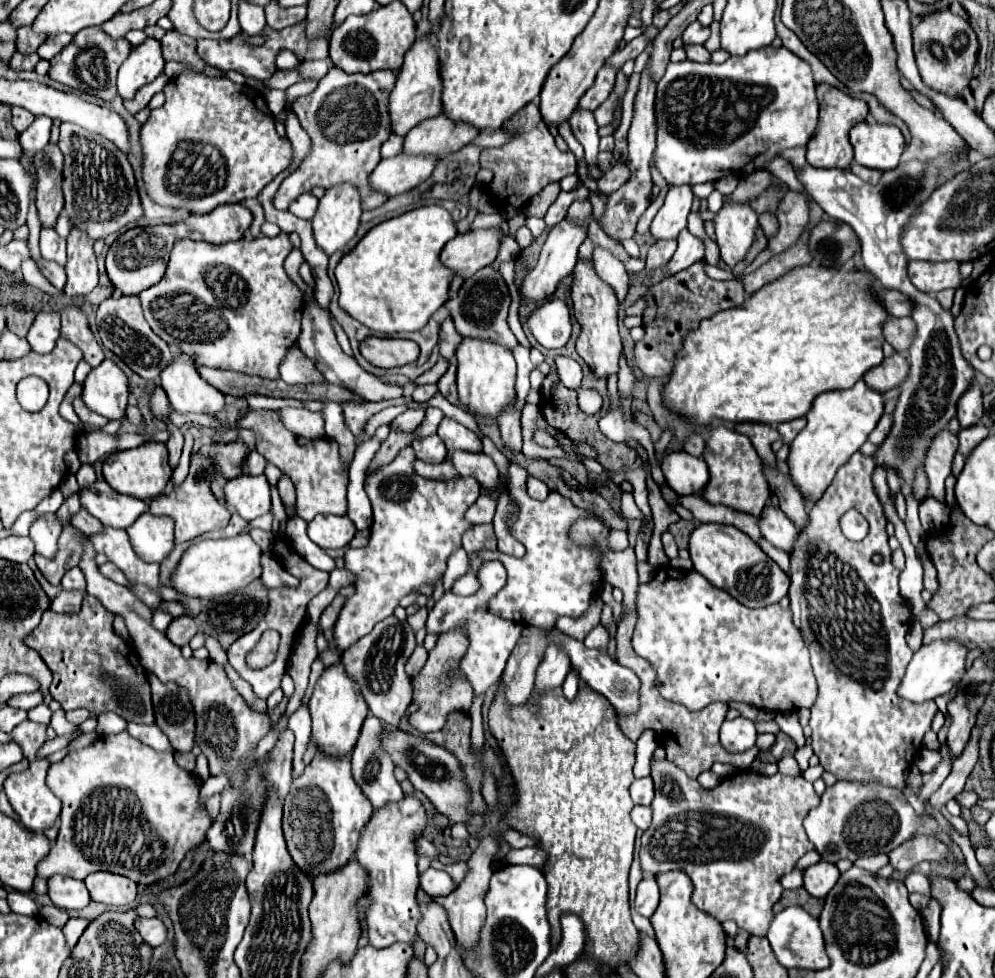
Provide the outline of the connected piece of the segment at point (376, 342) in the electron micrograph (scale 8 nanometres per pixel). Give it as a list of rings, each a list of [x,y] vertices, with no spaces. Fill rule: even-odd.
[[[368,337],[360,343],[360,353],[366,361],[376,367],[390,369],[414,363],[418,359],[418,345],[408,339],[390,339],[390,337]]]

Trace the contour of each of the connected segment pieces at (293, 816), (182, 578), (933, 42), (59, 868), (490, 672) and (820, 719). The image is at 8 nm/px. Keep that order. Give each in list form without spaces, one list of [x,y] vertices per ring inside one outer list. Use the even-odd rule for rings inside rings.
[[[318,753],[304,769],[304,773],[294,779],[292,789],[284,801],[282,829],[288,853],[300,871],[304,871],[310,879],[332,873],[354,859],[360,835],[370,817],[372,805],[352,779],[350,755],[332,759]]]
[[[248,533],[230,539],[204,539],[194,543],[182,557],[178,569],[172,575],[174,589],[186,597],[222,597],[240,587],[246,587],[262,575],[262,551],[256,547]]]
[[[936,11],[924,15],[914,27],[914,55],[922,75],[922,81],[948,95],[960,95],[960,91],[970,83],[972,69],[978,55],[978,39],[970,23],[952,11]]]
[[[128,731],[104,735],[94,745],[72,751],[62,761],[50,765],[48,787],[62,801],[62,825],[50,855],[36,867],[40,877],[60,873],[74,879],[86,879],[90,873],[108,871],[124,875],[140,887],[150,887],[176,873],[188,849],[204,841],[206,829],[212,823],[208,809],[200,805],[200,785],[196,785],[192,773],[178,767],[172,753],[158,753],[130,737]]]
[[[488,561],[480,567],[480,591],[472,597],[456,597],[454,593],[446,593],[428,613],[426,621],[426,633],[430,635],[442,635],[454,629],[462,629],[468,639],[468,651],[458,661],[458,667],[454,673],[462,675],[474,691],[474,697],[484,697],[486,691],[496,683],[496,677],[502,675],[504,663],[508,661],[512,649],[522,639],[522,627],[518,623],[512,623],[508,619],[500,619],[500,615],[488,611],[488,603],[492,601],[492,595],[500,591],[506,583],[506,569],[500,561]]]
[[[852,455],[844,463],[832,485],[826,489],[822,499],[810,511],[808,527],[798,535],[794,551],[790,555],[790,609],[794,613],[794,625],[802,631],[804,643],[810,651],[812,669],[818,681],[818,699],[812,707],[810,727],[812,727],[812,747],[820,759],[824,771],[832,773],[838,781],[878,781],[884,787],[906,789],[906,769],[916,759],[922,737],[930,731],[932,719],[938,713],[934,701],[922,705],[908,703],[896,695],[896,689],[904,677],[906,665],[912,659],[912,649],[906,643],[906,633],[912,623],[912,613],[898,591],[900,571],[890,563],[890,547],[886,533],[886,515],[880,497],[874,491],[872,473],[876,465],[872,457]],[[858,509],[870,523],[870,533],[864,541],[848,541],[840,527],[840,511]],[[872,555],[882,555],[882,563],[872,563]]]

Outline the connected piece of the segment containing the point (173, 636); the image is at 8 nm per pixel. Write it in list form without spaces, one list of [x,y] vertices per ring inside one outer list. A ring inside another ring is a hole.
[[[190,615],[176,617],[176,619],[172,621],[172,625],[166,629],[166,637],[168,637],[176,647],[186,645],[196,633],[198,633],[198,625],[196,625],[196,619],[190,617]]]

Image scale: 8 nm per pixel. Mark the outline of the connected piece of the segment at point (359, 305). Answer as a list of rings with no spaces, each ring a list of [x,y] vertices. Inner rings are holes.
[[[440,205],[420,207],[376,225],[348,255],[342,257],[334,271],[340,287],[340,305],[362,325],[386,335],[402,331],[420,331],[428,323],[432,313],[448,301],[448,289],[454,271],[442,265],[440,251],[450,239],[456,237],[456,233],[458,231],[452,215]]]

